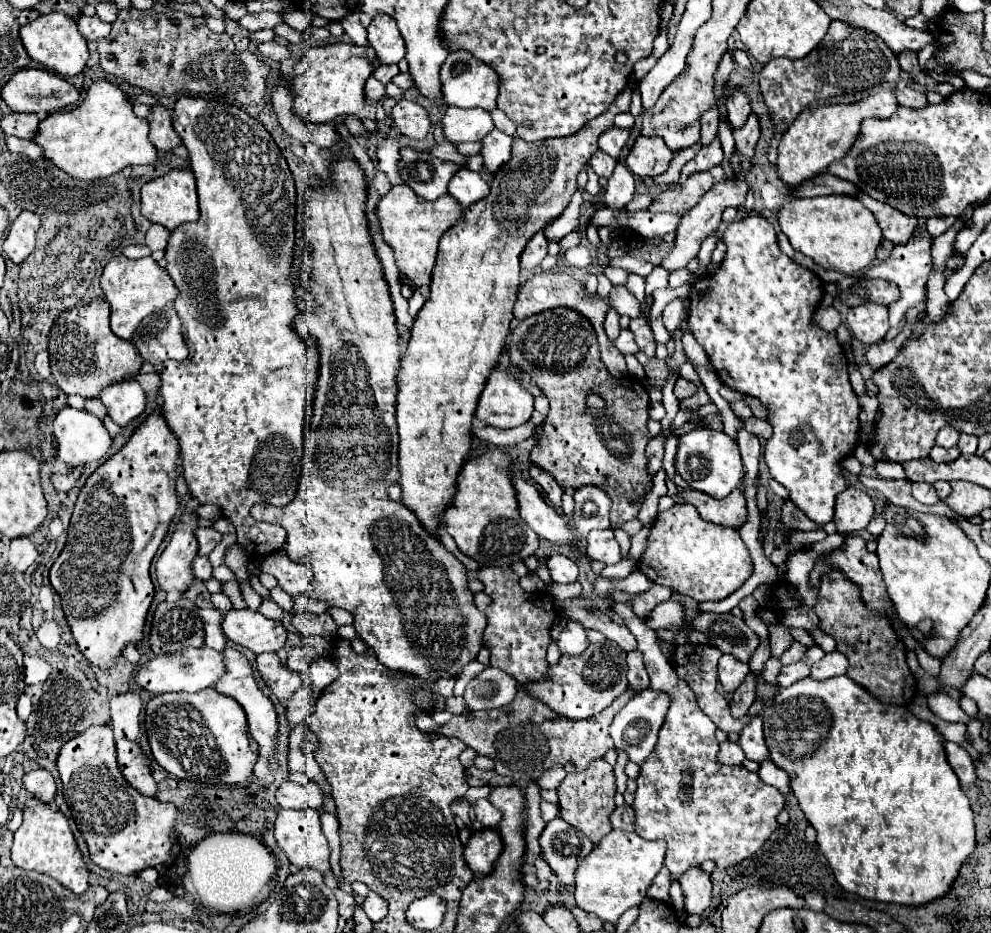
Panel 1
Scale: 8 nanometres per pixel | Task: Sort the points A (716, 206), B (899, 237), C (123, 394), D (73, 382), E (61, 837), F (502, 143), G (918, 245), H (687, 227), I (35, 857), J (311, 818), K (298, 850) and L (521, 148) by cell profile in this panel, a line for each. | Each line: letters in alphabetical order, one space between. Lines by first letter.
A H
B
C
D
E I
F
G
J K
L

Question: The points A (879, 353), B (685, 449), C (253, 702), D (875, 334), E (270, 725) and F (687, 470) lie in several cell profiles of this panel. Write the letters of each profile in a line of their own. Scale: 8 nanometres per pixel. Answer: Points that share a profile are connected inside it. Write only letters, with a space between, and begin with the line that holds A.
A
B F
C E
D

